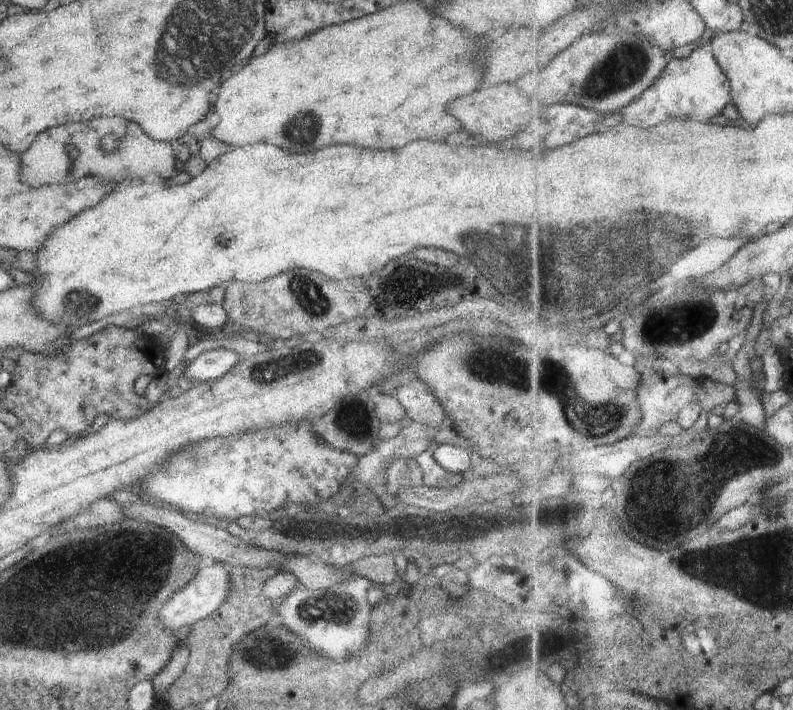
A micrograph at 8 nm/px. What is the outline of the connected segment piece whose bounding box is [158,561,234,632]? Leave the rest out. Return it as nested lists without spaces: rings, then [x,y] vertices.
[[[215,561],[210,566],[199,568],[193,579],[180,592],[176,592],[174,598],[170,598],[166,602],[166,606],[160,610],[160,614],[158,614],[160,626],[168,632],[174,632],[174,630],[178,631],[184,626],[192,626],[196,622],[208,618],[230,598],[232,580],[234,578],[230,576],[230,566],[222,562]]]

